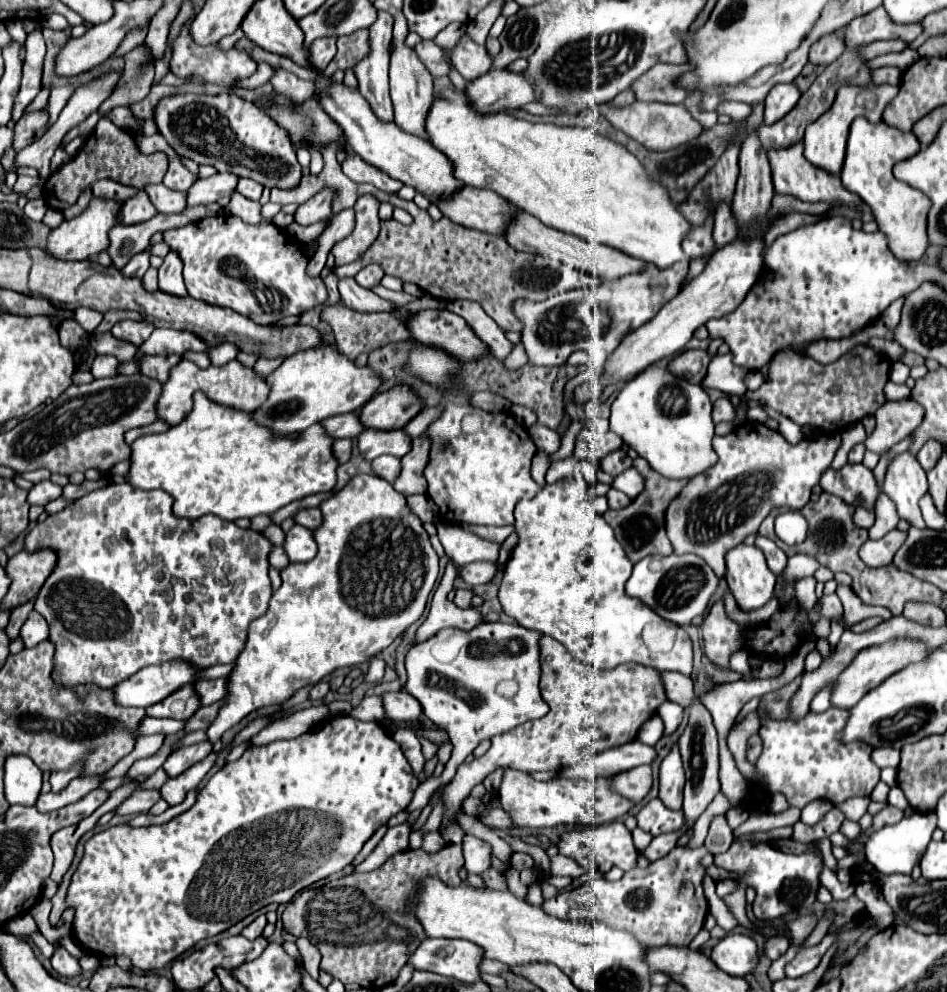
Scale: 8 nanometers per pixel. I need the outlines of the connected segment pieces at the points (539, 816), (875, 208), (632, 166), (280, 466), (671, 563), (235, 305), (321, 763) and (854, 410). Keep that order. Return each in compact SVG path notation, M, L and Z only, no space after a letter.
M505 770L501 786L497 790L501 808L511 816L511 828L555 828L565 824L575 826L599 826L625 816L635 802L611 790L611 780L551 780L539 782L531 774L519 770Z
M857 118L851 124L849 140L847 140L847 156L841 170L843 186L857 194L873 212L873 218L879 230L887 236L891 252L903 260L913 262L921 260L929 246L927 238L927 214L929 214L929 198L911 188L905 182L899 182L893 176L893 166L905 158L911 158L919 152L919 140L913 132L901 132L897 128L887 126L885 122L871 124L865 118Z
M445 88L439 98L433 98L425 118L425 130L429 132L429 142L455 166L457 180L467 186L497 192L513 206L529 212L555 230L575 234L587 242L621 248L621 252L653 262L657 268L669 268L687 258L681 250L681 240L691 230L691 224L681 216L677 206L671 204L667 190L647 176L645 168L623 144L617 144L595 130L527 122L507 112L481 114L463 92L453 88Z
M197 392L193 396L195 404L193 404L193 410L191 414L177 426L171 426L167 432L163 434L149 434L149 436L141 436L139 440L133 442L131 446L131 470L127 474L129 478L129 484L135 486L135 488L143 488L143 490L163 490L167 494L171 494L175 498L173 502L173 514L179 516L179 518L199 518L203 514L217 514L219 518L223 520L237 520L237 518L253 518L253 516L259 516L259 514L273 514L277 512L279 508L287 506L289 502L295 502L295 500L303 500L305 496L309 494L317 494L317 492L331 492L337 484L337 458L333 456L333 438L327 436L325 428L321 424L313 424L309 426L305 432L289 438L289 436L273 436L269 432L269 428L257 424L253 420L253 412L245 412L245 410L235 410L235 408L225 408L223 404L217 404L209 398L205 398L205 392Z
M697 554L647 556L633 566L633 574L627 580L625 592L645 602L651 610L655 610L665 620L683 626L707 610L713 594L717 592L719 582L721 578L713 574L709 564L705 564L705 560L701 560L701 556Z
M215 216L205 218L195 224L163 232L163 240L169 248L175 248L183 260L183 278L189 290L189 296L195 300L205 300L221 308L231 308L241 316L249 316L255 324L271 324L285 316L299 316L317 304L327 300L327 290L321 278L309 278L305 274L307 256L301 250L299 242L289 240L283 232L271 224L251 226L237 216Z
M337 714L331 716L317 726L313 726L309 732L293 738L293 740L277 740L267 746L251 746L237 762L225 764L217 774L209 778L209 782L201 788L197 802L187 812L179 814L177 818L169 820L161 826L147 826L147 828L131 828L131 826L115 826L105 832L95 834L85 844L85 856L73 874L73 882L69 886L67 894L67 906L73 906L77 910L75 914L75 936L77 940L91 952L99 956L119 956L125 954L131 958L133 966L143 972L159 972L165 964L181 956L183 952L191 950L199 940L215 936L233 924L241 922L245 916L257 912L259 908L267 904L285 904L291 902L291 898L301 892L303 888L311 886L317 880L323 880L345 866L349 866L355 856L361 852L363 844L373 836L373 832L387 824L391 816L405 810L413 798L415 788L419 786L417 776L413 774L409 762L405 760L401 748L397 748L395 740L391 738L391 732L387 734L385 726L381 722L361 722L349 714Z
M859 346L853 354L841 356L831 366L817 364L807 356L793 352L777 352L769 362L767 382L757 392L747 392L737 406L737 412L747 412L751 400L765 400L769 408L785 414L795 424L813 424L827 434L841 432L847 424L871 416L883 402L883 386L889 380L889 362L885 362L869 346Z

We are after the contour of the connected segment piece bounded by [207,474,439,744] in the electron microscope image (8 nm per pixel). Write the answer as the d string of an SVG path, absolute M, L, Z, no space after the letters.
M359 474L341 492L323 502L321 512L323 524L313 530L319 548L317 556L311 562L289 564L281 570L281 586L273 592L267 614L249 626L247 646L229 674L227 704L207 730L211 744L247 714L265 706L281 706L299 688L317 684L337 668L367 662L417 622L425 610L427 596L439 574L439 556L431 548L421 520L407 508L405 496L379 476Z

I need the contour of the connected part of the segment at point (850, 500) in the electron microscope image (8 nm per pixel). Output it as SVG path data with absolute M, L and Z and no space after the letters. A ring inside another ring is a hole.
M849 462L841 470L827 468L821 474L819 486L825 492L843 498L847 504L853 506L861 504L869 510L873 510L873 504L881 494L881 488L877 486L873 472L863 464L849 464Z

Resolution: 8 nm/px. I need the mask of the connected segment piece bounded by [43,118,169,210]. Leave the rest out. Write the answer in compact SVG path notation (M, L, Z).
M101 118L97 128L89 134L89 138L85 140L81 152L77 152L77 156L73 156L67 164L63 164L59 170L55 170L43 184L43 198L47 202L47 206L55 208L55 210L65 210L69 206L73 206L79 198L79 194L93 184L95 180L101 178L113 178L121 184L133 186L137 190L141 190L145 184L159 184L167 172L169 160L163 152L155 152L155 154L141 154L137 150L137 146L133 144L133 136L121 128L117 128L109 118Z

